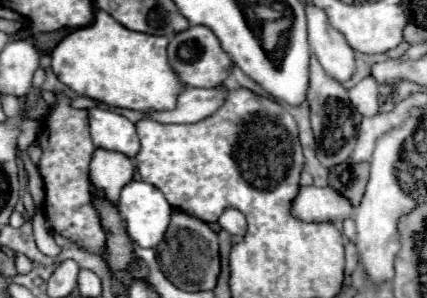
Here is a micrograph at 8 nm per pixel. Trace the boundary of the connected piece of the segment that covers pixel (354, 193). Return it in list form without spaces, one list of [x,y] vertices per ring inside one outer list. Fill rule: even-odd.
[[[342,163],[332,167],[328,181],[334,191],[342,193],[356,207],[364,195],[368,181],[368,163]]]

